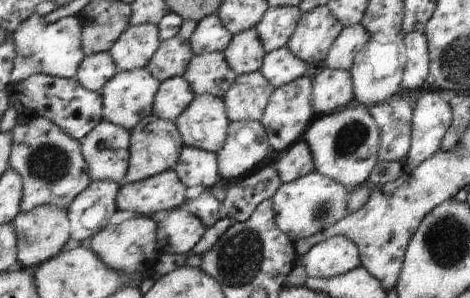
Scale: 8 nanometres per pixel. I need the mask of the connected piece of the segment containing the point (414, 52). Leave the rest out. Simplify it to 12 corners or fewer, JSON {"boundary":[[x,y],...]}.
{"boundary":[[407,33],[406,66],[400,86],[422,88],[429,75],[427,38]]}

